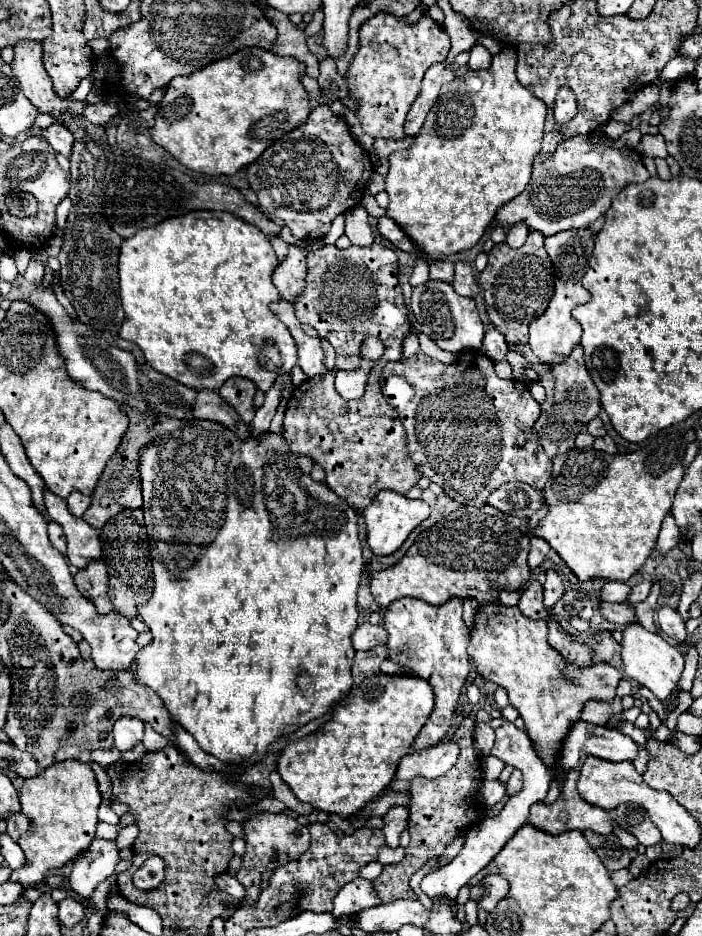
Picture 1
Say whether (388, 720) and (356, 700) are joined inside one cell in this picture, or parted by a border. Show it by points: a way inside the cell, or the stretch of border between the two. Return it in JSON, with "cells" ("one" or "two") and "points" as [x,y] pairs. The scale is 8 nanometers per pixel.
{"cells":"one","points":[[373,711]]}

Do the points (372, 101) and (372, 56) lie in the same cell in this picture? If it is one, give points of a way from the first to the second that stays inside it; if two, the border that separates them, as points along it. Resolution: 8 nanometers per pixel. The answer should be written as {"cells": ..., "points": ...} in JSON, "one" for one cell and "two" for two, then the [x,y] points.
{"cells":"one","points":[[366,79]]}

